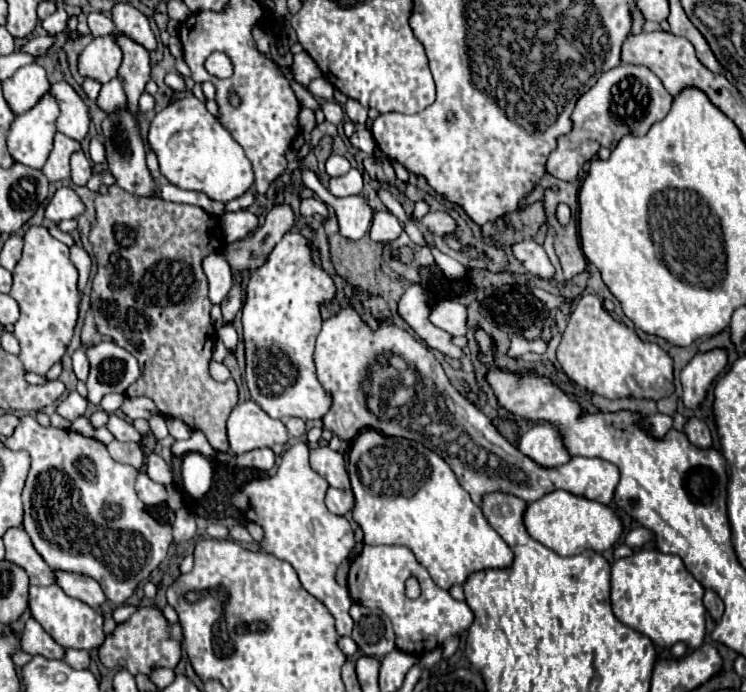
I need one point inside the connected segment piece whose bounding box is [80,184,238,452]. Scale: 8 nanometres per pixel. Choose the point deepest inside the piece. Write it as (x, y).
(150, 291)

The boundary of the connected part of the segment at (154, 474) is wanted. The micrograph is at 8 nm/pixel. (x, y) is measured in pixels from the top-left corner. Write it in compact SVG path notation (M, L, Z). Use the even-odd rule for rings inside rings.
M150 454L150 456L146 458L146 466L148 466L146 474L148 474L154 482L158 482L158 484L168 484L168 482L172 482L170 466L164 462L162 456Z

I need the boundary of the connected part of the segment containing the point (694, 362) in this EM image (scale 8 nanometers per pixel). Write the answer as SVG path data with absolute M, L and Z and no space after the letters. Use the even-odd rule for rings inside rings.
M724 348L698 352L680 374L684 390L682 402L688 408L696 408L704 400L714 378L726 368L726 364L728 364L728 354Z

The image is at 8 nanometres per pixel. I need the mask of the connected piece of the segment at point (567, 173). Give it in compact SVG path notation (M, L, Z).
M620 64L600 76L600 80L578 100L572 122L574 128L570 134L558 138L558 148L550 154L546 162L548 174L572 182L578 178L580 168L590 162L600 146L614 148L622 136L644 136L650 126L662 120L672 106L672 96L666 92L664 84L654 76L646 66Z

